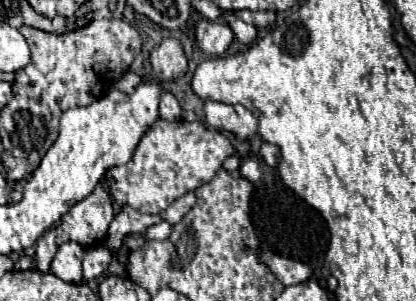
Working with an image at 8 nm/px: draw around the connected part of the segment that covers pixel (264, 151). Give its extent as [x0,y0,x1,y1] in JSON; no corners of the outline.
[259,142,277,166]

